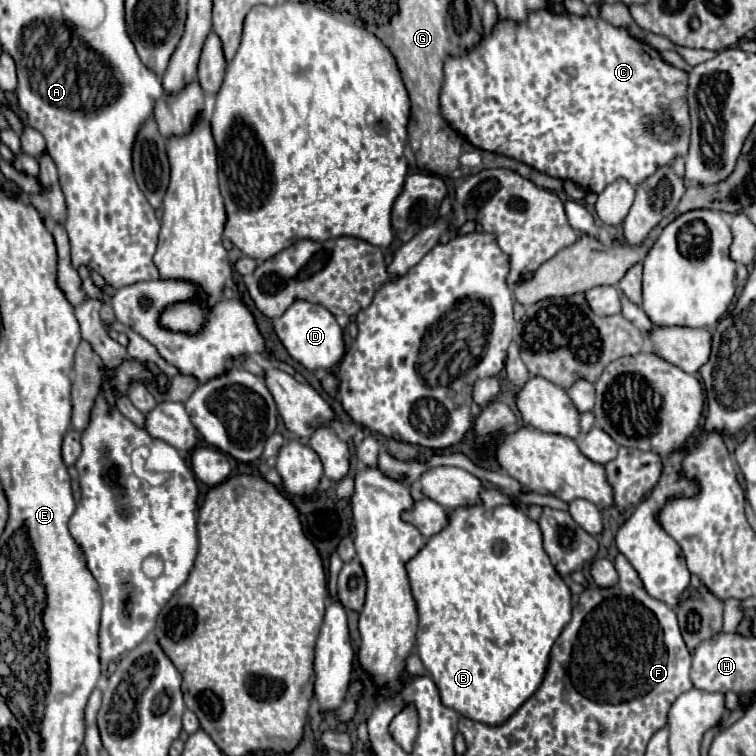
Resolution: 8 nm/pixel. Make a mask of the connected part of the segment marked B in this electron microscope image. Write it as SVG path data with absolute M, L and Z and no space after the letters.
M483 491L481 499L483 505L455 509L449 525L431 537L405 567L419 611L417 653L441 693L441 703L463 717L497 727L545 679L551 647L571 617L571 589L543 551L539 525L525 515L517 501L501 491Z

